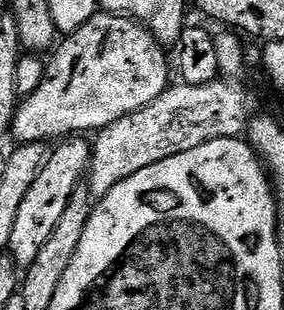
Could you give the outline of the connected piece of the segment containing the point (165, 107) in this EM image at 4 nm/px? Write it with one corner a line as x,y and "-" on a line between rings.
217,79
202,86
174,83
148,107
99,130
88,170
91,198
101,200
116,183
163,159
172,159
172,155
192,151
216,139
241,138
250,123
252,110
245,87
238,84
242,83
234,79

